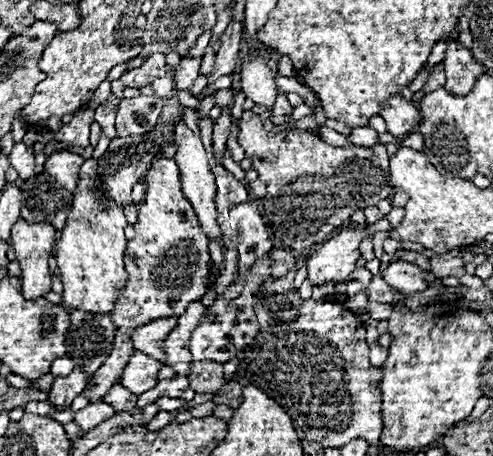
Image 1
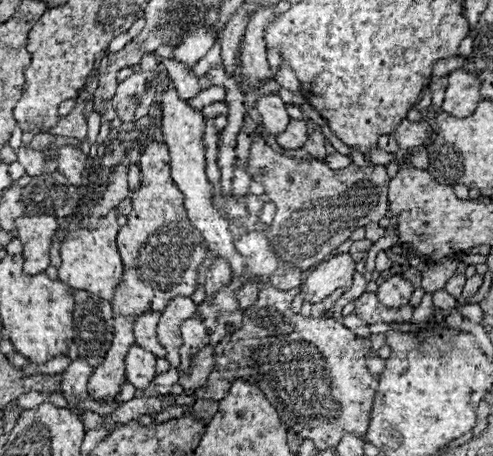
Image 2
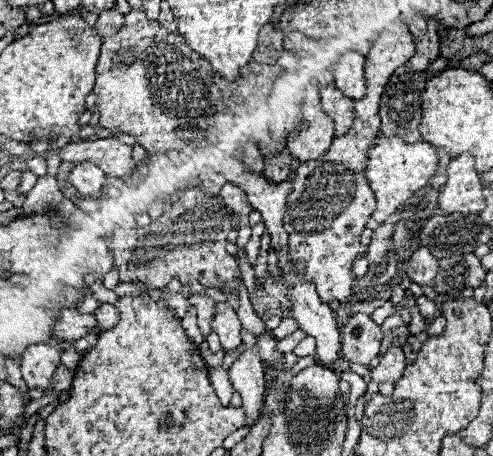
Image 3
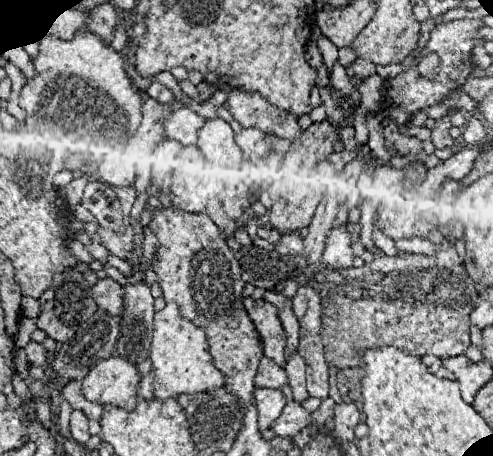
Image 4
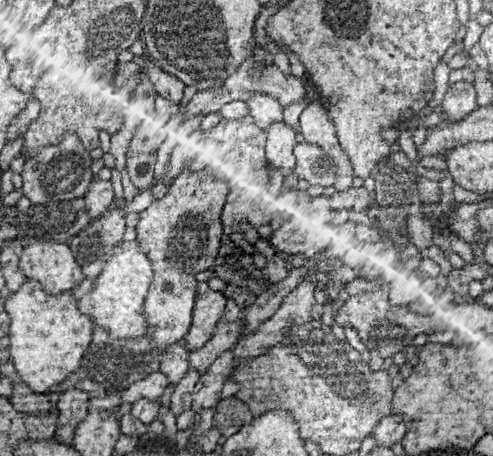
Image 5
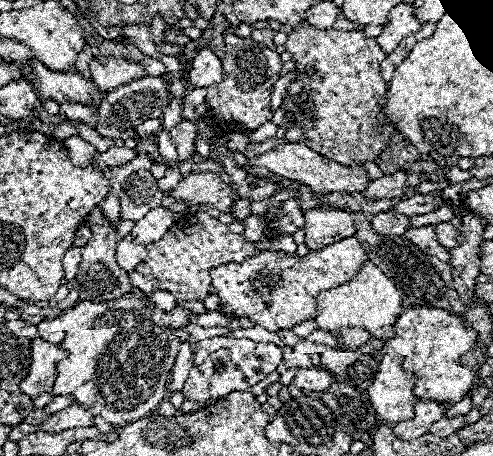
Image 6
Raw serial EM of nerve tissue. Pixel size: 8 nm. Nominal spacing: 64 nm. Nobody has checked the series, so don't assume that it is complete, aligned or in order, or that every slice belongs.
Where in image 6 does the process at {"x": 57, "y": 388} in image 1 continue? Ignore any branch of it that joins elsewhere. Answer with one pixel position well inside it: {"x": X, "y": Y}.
{"x": 488, "y": 290}

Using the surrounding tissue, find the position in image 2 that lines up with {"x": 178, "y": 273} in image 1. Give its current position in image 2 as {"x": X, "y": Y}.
{"x": 166, "y": 261}

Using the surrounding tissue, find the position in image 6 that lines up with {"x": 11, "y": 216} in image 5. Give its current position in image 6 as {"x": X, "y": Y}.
{"x": 369, "y": 452}

